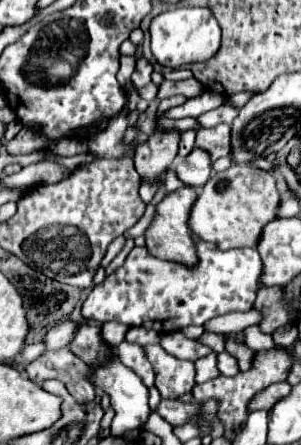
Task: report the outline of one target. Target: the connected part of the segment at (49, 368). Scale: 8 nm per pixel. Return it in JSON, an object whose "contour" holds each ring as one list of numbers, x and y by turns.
{"contour":[[68,346,42,354,38,360,30,362,26,372,38,384,48,378,62,380,76,400,94,400,94,384,88,380,90,366,84,364]]}

